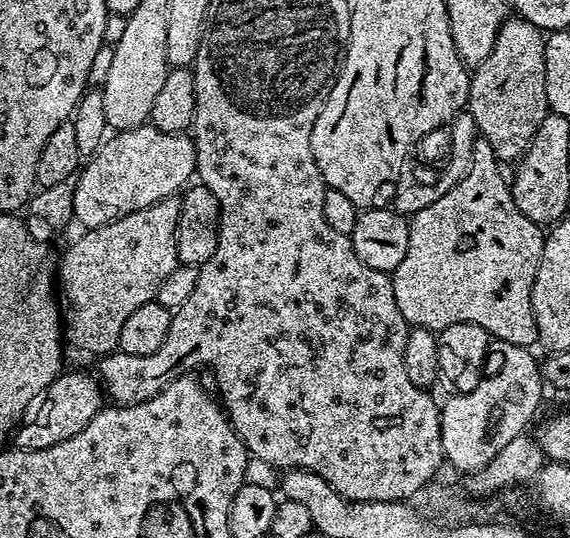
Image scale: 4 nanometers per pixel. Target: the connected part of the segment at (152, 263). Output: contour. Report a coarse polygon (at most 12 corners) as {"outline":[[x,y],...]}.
{"outline":[[180,197],[84,231],[59,262],[67,338],[117,350],[178,266]]}

